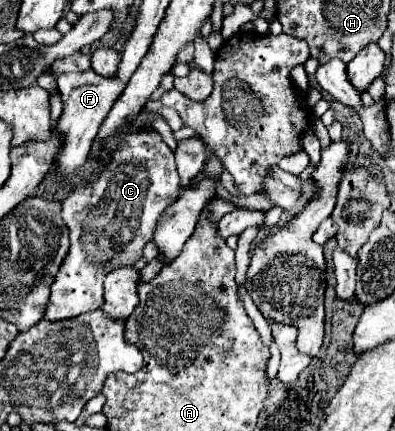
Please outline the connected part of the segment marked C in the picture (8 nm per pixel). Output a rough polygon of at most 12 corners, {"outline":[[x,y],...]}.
{"outline":[[153,128],[71,188],[45,320],[99,310],[181,194]]}

